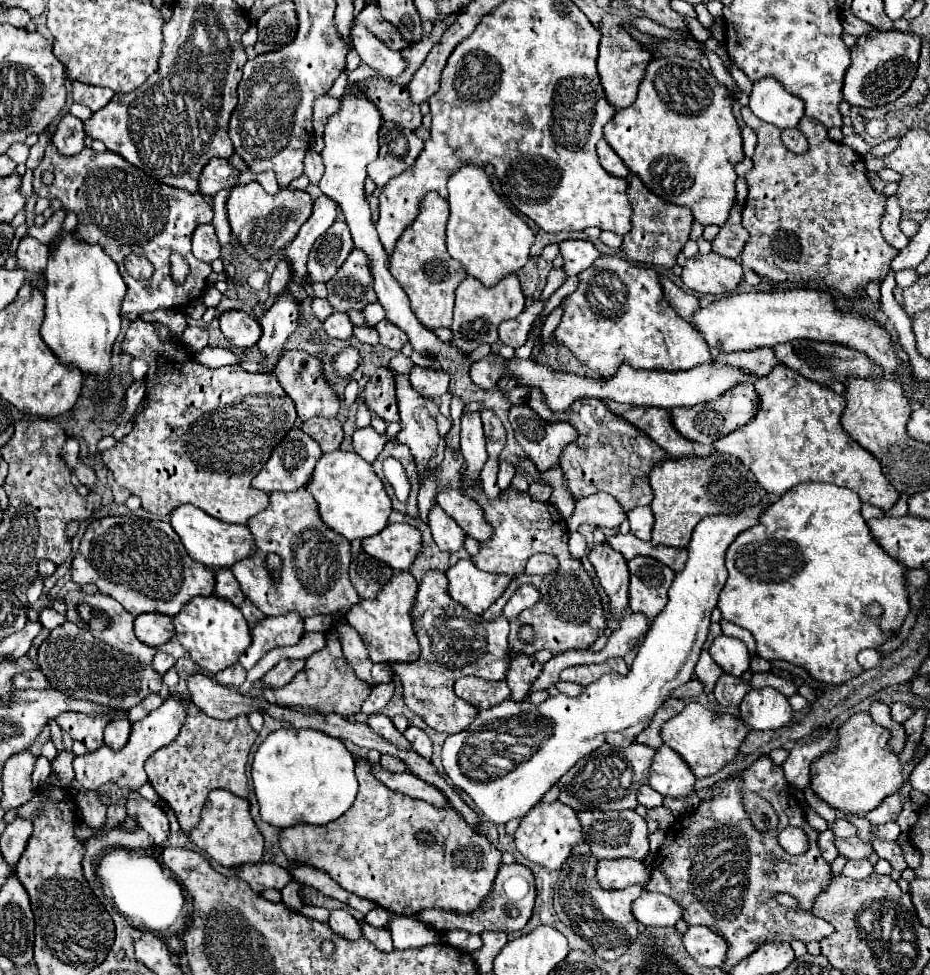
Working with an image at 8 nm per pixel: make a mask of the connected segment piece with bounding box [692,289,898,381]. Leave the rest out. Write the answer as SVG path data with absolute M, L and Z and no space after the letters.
M792 289L774 293L736 293L718 299L706 307L698 307L694 313L692 327L706 339L706 343L718 353L740 353L760 347L774 347L778 343L788 343L794 339L814 339L842 343L852 349L864 351L876 365L880 365L890 379L896 381L894 371L898 367L898 357L892 351L890 335L886 329L878 327L874 321L840 313L834 309L832 297L814 289Z

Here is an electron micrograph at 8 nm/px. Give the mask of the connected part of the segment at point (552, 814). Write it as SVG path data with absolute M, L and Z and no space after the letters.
M560 801L552 803L538 803L522 821L520 827L514 833L516 849L532 863L538 863L550 871L560 869L564 861L570 857L574 845L584 843L582 839L582 825L576 817L576 811L568 805L562 805Z

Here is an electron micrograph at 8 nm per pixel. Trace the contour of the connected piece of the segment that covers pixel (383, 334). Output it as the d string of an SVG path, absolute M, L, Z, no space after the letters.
M380 321L376 327L374 327L380 335L380 343L388 349L394 349L394 351L400 351L404 347L404 343L408 341L406 333L402 329L398 329L396 325L392 325L390 321Z

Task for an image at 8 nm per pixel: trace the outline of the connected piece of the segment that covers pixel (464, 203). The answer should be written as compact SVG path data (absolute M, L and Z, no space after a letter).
M460 167L448 181L448 203L450 221L446 229L446 247L450 257L458 259L468 275L480 279L488 287L510 273L518 273L528 259L534 233L492 189L484 167Z

